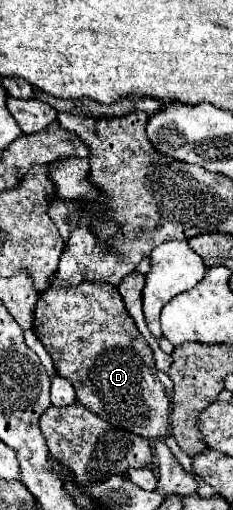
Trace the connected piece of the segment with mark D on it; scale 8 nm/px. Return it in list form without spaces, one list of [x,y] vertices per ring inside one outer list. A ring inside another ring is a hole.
[[[82,279],[78,285],[66,285],[60,289],[48,287],[36,303],[34,311],[34,333],[50,353],[56,371],[70,379],[78,401],[90,411],[98,413],[104,421],[114,427],[126,429],[130,433],[148,437],[148,439],[164,439],[168,431],[168,413],[170,401],[166,397],[164,385],[156,377],[154,355],[146,339],[140,335],[134,319],[122,307],[122,297],[118,289],[110,283],[94,283]]]

